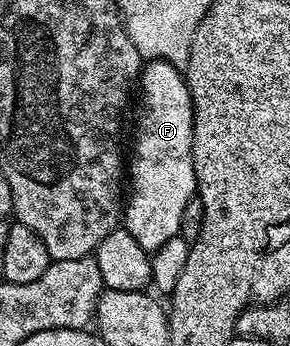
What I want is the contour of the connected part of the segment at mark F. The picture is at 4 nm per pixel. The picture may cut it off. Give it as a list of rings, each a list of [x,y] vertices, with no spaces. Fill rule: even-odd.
[[[155,59],[147,62],[142,68],[140,76],[140,95],[142,91],[142,116],[138,119],[138,136],[134,139],[134,156],[128,159],[128,198],[124,203],[124,230],[132,233],[132,237],[136,237],[136,245],[140,245],[140,249],[153,253],[156,249],[160,249],[160,245],[164,245],[164,241],[168,241],[172,237],[179,235],[180,217],[184,217],[184,208],[187,207],[188,201],[195,198],[198,190],[198,182],[196,181],[196,173],[194,172],[194,162],[192,161],[192,145],[194,144],[194,106],[192,105],[192,97],[190,96],[190,86],[186,84],[186,76],[179,68],[174,67],[171,63],[164,62],[163,59]]]

